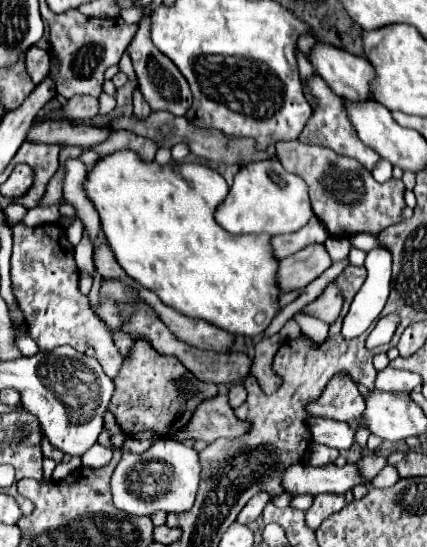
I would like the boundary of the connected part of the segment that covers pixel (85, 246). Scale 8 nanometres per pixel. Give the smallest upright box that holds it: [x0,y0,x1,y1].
[76,234,96,278]

